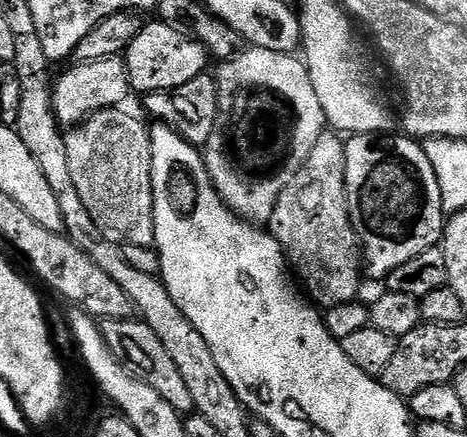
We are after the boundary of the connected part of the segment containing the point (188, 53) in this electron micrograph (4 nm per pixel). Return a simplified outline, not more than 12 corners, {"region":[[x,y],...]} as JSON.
{"region":[[160,19],[123,60],[134,94],[167,93],[206,72],[197,41]]}

